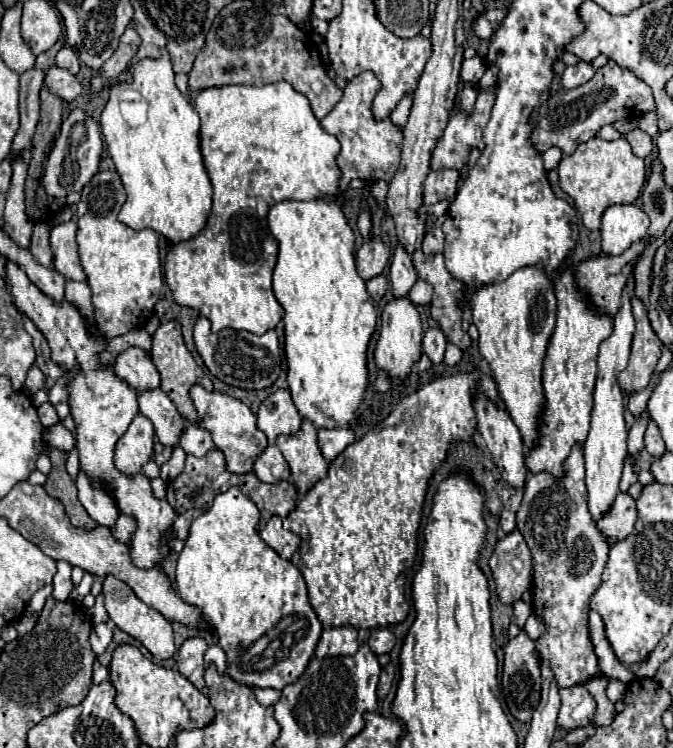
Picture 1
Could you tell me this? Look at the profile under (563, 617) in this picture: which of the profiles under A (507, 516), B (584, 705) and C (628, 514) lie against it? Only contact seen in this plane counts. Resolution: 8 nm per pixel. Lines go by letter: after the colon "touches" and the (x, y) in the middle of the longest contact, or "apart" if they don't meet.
A: touches (515, 522)
B: touches (571, 686)
C: touches (600, 533)

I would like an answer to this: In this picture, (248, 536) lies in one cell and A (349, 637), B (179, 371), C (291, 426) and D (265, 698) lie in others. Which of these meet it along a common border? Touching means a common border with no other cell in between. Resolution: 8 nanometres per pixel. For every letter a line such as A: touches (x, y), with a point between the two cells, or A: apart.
A: touches (318, 642)
B: apart
C: apart
D: touches (267, 687)

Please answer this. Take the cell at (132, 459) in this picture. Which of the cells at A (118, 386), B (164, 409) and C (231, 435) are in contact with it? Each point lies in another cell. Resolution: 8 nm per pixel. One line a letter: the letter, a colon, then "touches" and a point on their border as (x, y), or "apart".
A: touches (115, 450)
B: touches (151, 423)
C: apart

